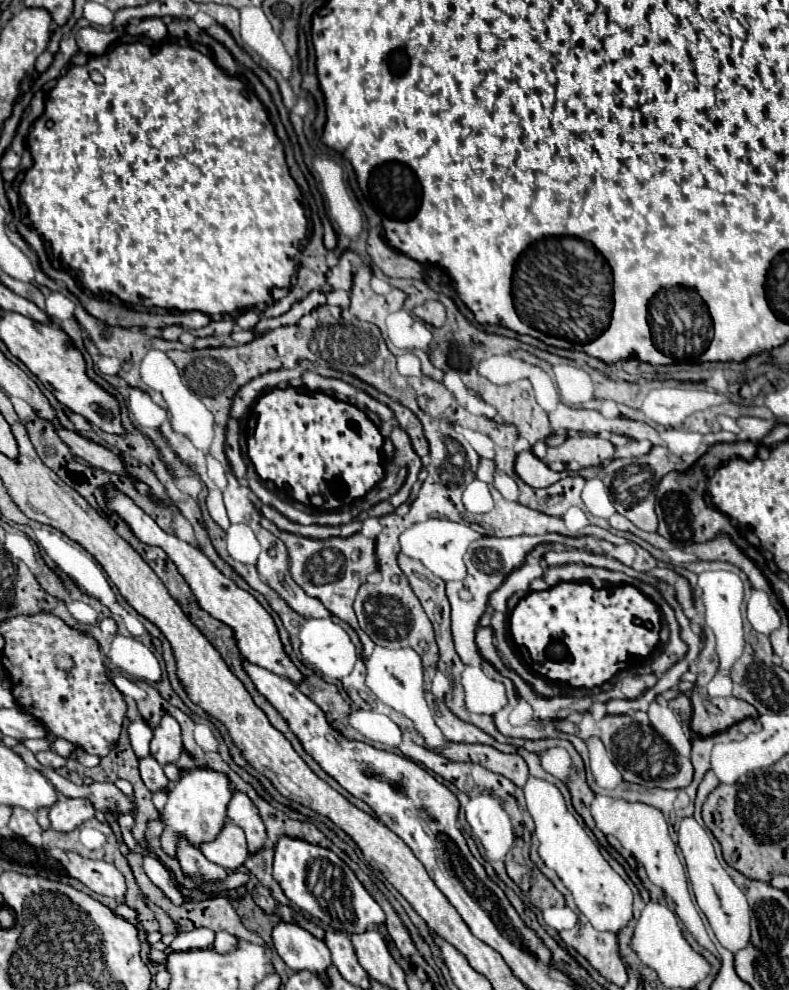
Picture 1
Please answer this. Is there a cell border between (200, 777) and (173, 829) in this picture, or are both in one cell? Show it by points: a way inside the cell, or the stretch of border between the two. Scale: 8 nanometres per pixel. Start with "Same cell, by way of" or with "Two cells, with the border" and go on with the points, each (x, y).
Same cell, by way of (183, 824)

